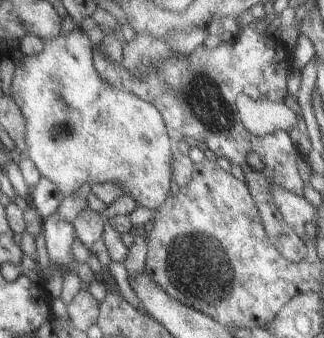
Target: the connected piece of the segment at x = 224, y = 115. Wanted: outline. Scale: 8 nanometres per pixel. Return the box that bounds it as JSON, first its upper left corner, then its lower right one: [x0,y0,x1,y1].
[91,25,307,263]

